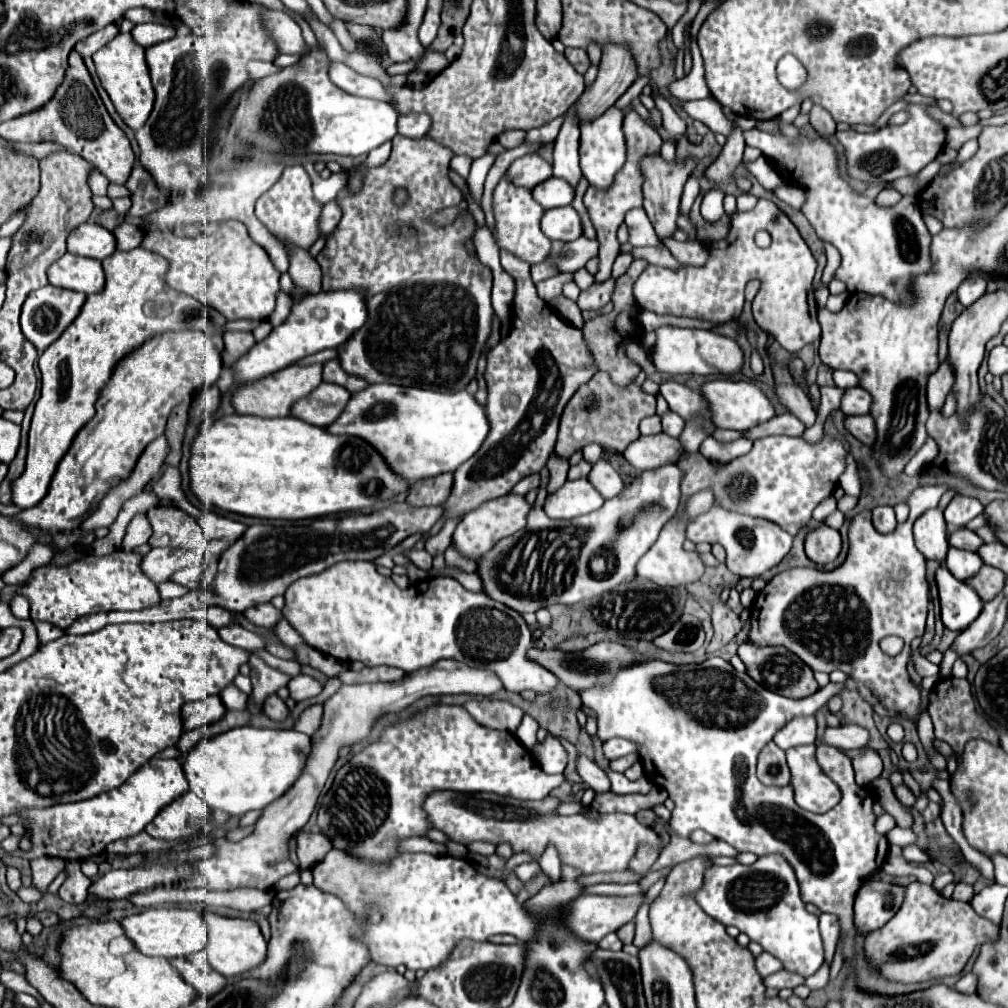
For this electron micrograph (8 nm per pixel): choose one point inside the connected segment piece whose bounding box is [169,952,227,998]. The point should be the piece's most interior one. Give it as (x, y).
(195, 969)

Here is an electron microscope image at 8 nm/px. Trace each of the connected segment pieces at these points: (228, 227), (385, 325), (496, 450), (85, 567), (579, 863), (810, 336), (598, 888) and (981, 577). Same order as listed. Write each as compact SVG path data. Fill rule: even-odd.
M225 220L213 234L199 234L197 238L179 238L171 232L143 234L139 246L169 262L163 278L169 288L199 300L203 306L213 306L227 320L265 320L275 308L281 274L265 248L253 242L245 224L237 220Z
M395 136L393 138L393 150L391 150L391 156L385 164L377 166L377 168L369 168L365 170L363 174L363 188L361 192L353 194L349 192L349 188L345 186L335 202L339 204L341 208L341 220L337 224L337 228L327 234L327 240L325 240L325 246L323 250L317 254L317 262L323 270L323 290L329 292L329 290L363 290L365 292L365 304L367 304L367 312L369 312L369 318L367 322L347 340L343 342L339 348L337 348L337 358L339 358L339 364L341 368L351 374L351 376L359 376L367 382L389 382L389 384L399 384L399 386L417 386L417 388L429 388L429 390L437 390L437 392L461 392L467 388L467 384L475 378L475 372L477 372L477 362L485 350L485 344L489 340L489 334L491 334L491 322L493 322L493 308L491 308L491 270L489 266L481 264L477 256L471 256L467 252L467 242L473 240L473 232L475 232L475 220L469 216L467 210L461 210L461 214L455 218L453 224L449 226L435 226L431 222L431 216L443 208L449 208L449 206L459 206L463 202L463 194L461 190L451 182L449 178L449 160L453 158L453 152L451 150L445 150L445 146L437 146L437 142L433 142L431 138L421 138L421 140L411 140L411 138L405 138L405 136ZM397 188L403 188L407 190L407 200L399 206L393 202L393 194Z
M501 250L501 266L517 282L513 328L509 336L487 354L485 382L489 398L485 414L491 430L481 450L455 470L453 492L443 506L449 518L465 514L489 498L507 494L521 478L543 470L553 454L555 434L565 404L581 384L597 374L597 364L583 332L563 320L535 294L529 264Z
M115 550L107 556L93 556L87 554L67 566L53 566L47 564L43 568L35 568L25 584L19 586L17 594L29 600L31 620L45 620L53 622L59 628L69 628L77 618L95 614L95 612L111 612L111 610L143 610L161 602L157 586L143 574L141 570L141 556L133 550Z
M439 790L425 796L423 810L433 828L447 834L449 840L459 844L469 844L475 840L487 840L493 844L511 842L513 852L531 852L539 858L547 842L553 842L559 850L563 864L571 864L585 874L593 872L613 872L625 870L639 842L649 842L659 848L659 836L645 824L641 824L633 814L601 814L599 820L589 820L583 814L561 816L555 814L559 800L547 796L537 802L515 800L491 792L451 792Z
M761 198L753 210L731 214L729 236L709 246L709 262L705 266L683 266L681 270L647 266L635 282L635 298L645 310L655 314L723 324L740 317L745 303L745 284L757 278L761 280L761 290L753 300L753 318L759 328L771 332L785 350L797 352L805 344L815 342L821 334L817 302L811 288L815 268L817 262L793 222L771 200ZM759 230L771 234L771 246L759 248L755 244L753 238Z
M633 882L633 884L595 884L595 886L589 886L587 892L593 892L593 894L613 894L613 896L625 894L625 896L629 896L629 894L641 892L641 888L639 888L637 882Z
M981 566L981 570L975 576L967 578L965 584L971 586L983 602L989 602L1001 592L1001 586L1005 584L1005 574L993 566Z

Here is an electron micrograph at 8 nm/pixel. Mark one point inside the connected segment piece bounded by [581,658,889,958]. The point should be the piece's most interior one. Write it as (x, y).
(697, 726)

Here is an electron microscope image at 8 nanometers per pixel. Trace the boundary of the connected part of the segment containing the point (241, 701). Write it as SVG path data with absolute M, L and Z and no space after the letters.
M229 684L219 696L227 710L245 710L247 708L247 694L241 692L235 684Z

